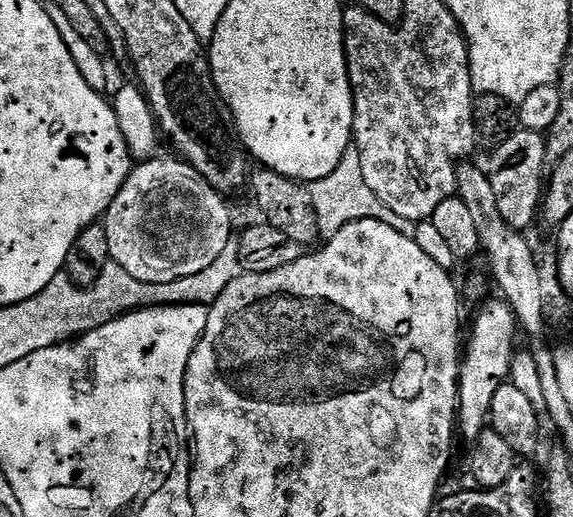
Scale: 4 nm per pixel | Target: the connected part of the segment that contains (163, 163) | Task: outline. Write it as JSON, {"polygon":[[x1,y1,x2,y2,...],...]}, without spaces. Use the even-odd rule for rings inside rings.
{"polygon":[[155,157,146,162,139,162,124,181,120,193,116,193,112,205,104,216,110,258,113,263,120,265,120,269,125,269,126,272,132,273,132,277,136,277,136,281,171,283,172,281,180,281,180,277,192,277,192,273,204,273,204,269,208,269,208,265,212,265,212,261,216,261,216,257,220,257,220,253,224,253,224,249,232,242,232,235,230,235,230,211,226,208,227,200,218,194,216,188,192,164,178,157,173,158,161,159,161,157]]}

